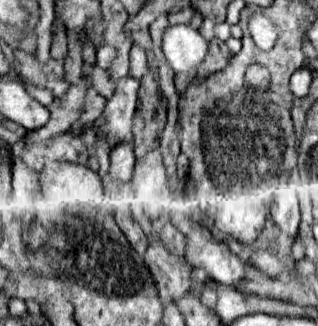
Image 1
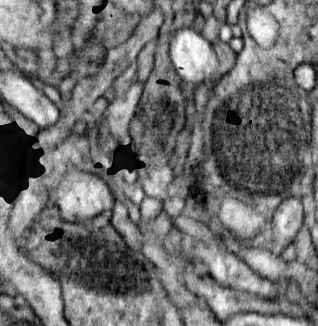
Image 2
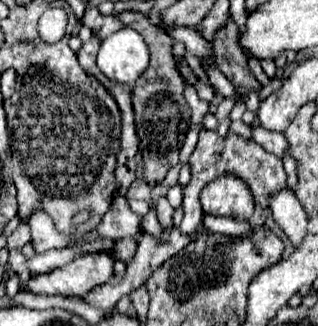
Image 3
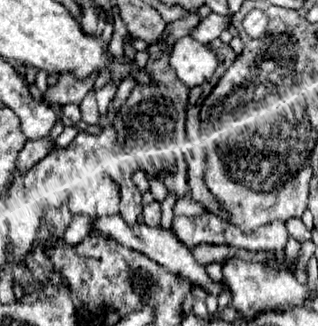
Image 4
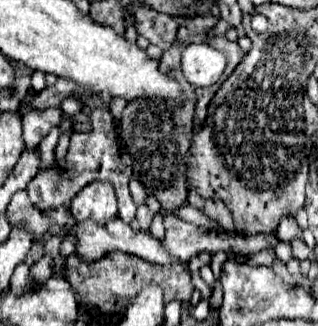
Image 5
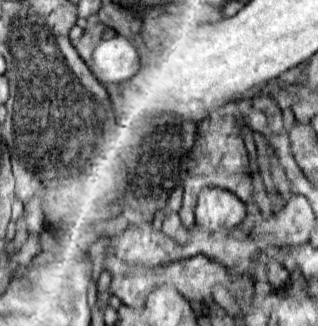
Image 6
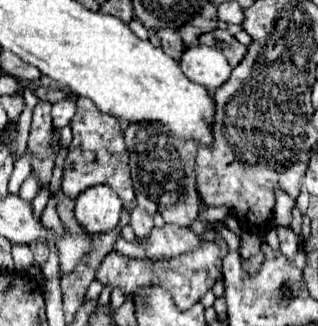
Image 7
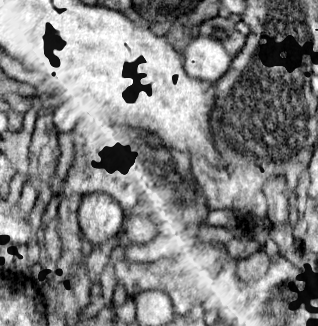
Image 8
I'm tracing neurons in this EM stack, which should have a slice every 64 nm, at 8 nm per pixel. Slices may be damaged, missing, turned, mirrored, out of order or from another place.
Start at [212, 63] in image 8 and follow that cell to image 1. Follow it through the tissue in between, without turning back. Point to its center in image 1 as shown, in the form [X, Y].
[183, 47]

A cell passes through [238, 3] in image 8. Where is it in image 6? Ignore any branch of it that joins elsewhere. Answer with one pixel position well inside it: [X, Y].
[89, 3]

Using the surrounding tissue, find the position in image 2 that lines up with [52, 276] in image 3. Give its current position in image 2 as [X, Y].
[259, 280]

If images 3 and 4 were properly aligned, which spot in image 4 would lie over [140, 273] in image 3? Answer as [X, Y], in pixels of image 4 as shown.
[186, 272]

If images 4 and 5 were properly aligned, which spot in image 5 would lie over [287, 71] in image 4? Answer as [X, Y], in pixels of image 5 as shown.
[291, 69]

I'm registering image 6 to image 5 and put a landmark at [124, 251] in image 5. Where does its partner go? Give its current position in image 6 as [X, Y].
[194, 255]

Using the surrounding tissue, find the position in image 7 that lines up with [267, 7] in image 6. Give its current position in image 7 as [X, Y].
[51, 3]

